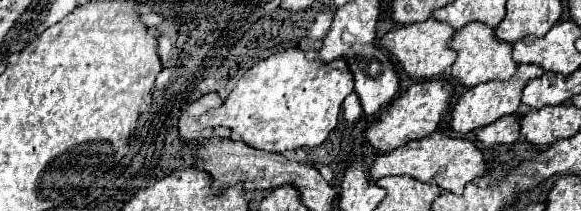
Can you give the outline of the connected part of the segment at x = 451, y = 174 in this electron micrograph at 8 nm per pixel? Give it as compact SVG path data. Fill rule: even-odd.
M433 132L431 136L413 140L393 152L377 154L369 170L369 180L377 182L379 178L393 176L393 174L411 176L421 182L433 182L441 190L447 190L451 194L461 194L467 182L473 182L475 178L485 174L485 158L473 142L467 142L461 138L449 138L449 136L443 136L441 132Z

